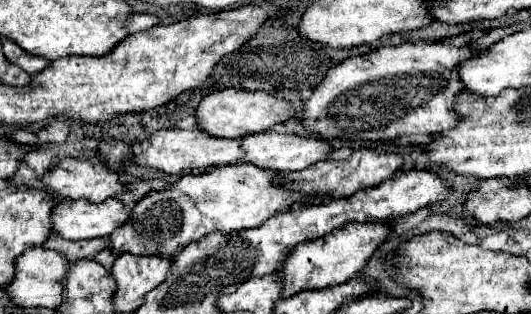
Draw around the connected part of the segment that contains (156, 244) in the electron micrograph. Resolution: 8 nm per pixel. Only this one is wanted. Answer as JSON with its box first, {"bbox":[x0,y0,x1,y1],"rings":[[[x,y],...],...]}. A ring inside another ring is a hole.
{"bbox":[110,164,296,258],"rings":[[[238,164],[238,166],[222,166],[216,168],[210,174],[186,174],[176,184],[172,184],[166,190],[152,190],[142,200],[136,202],[136,206],[130,212],[130,222],[126,226],[120,226],[112,238],[110,238],[110,250],[112,254],[120,254],[122,250],[134,256],[160,256],[160,258],[172,258],[180,248],[188,246],[190,242],[198,242],[210,232],[234,232],[244,228],[256,228],[270,216],[274,216],[280,210],[292,208],[296,202],[292,194],[288,194],[284,188],[278,186],[278,172],[262,170],[254,164]]]}

